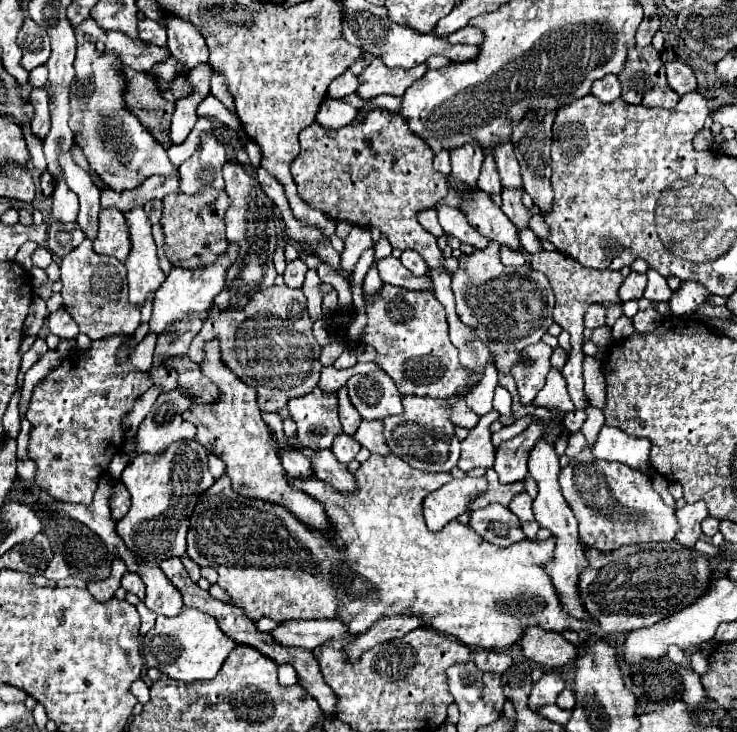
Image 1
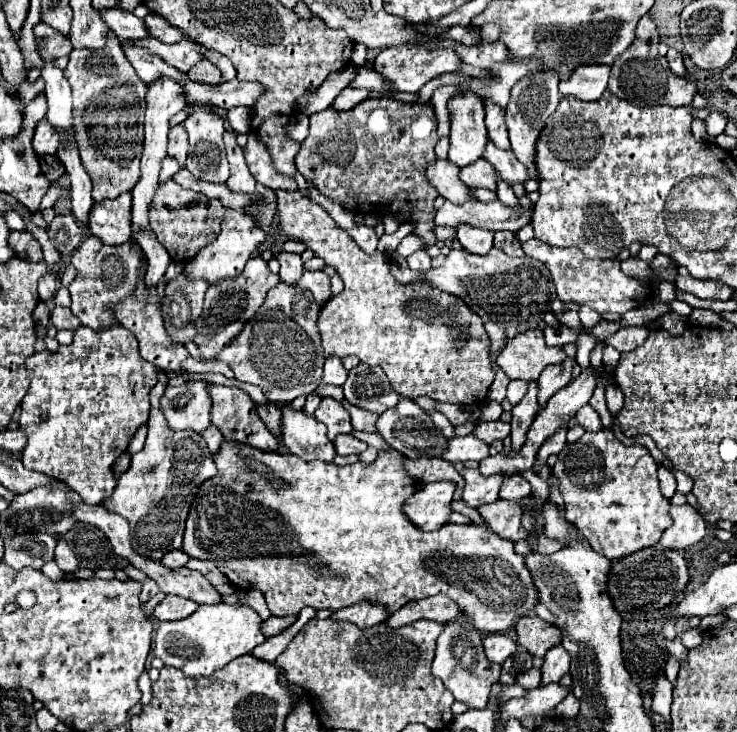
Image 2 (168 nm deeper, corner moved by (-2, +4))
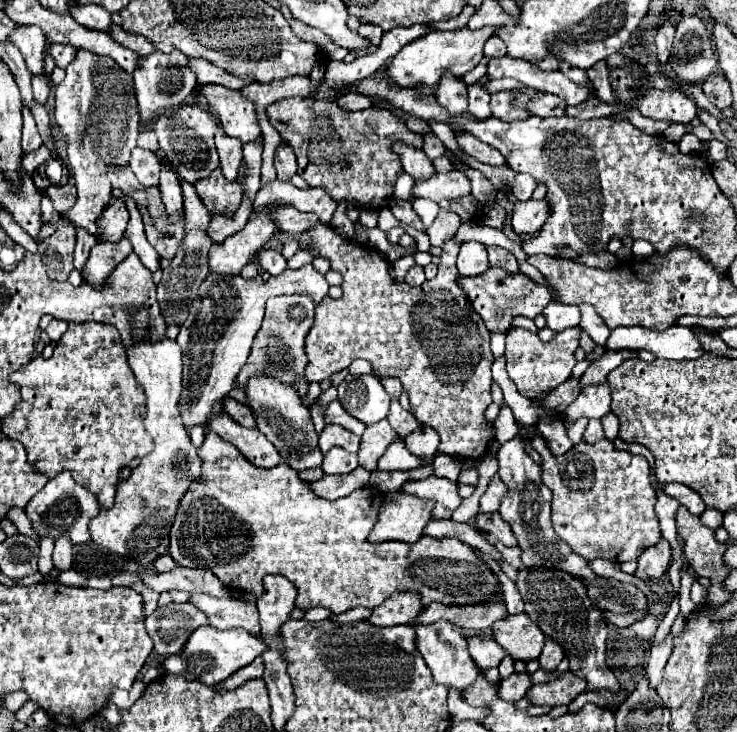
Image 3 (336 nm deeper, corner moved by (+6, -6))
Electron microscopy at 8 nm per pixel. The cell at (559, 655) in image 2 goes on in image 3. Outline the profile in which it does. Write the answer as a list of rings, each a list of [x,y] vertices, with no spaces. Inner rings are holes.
[[[546,638],[544,642],[544,650],[540,654],[540,666],[542,668],[548,668],[548,670],[556,670],[556,666],[560,664],[560,660],[564,658],[564,652],[562,648],[558,648],[558,644],[554,644],[554,640]]]

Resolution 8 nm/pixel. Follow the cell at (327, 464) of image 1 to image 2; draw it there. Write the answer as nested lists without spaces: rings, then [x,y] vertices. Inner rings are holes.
[[[290,406],[282,408],[282,446],[306,462],[332,462],[336,456],[334,444],[326,438],[326,426]]]

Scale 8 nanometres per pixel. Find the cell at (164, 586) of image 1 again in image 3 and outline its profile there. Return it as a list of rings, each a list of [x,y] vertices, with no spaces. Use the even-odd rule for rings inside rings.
[[[176,602],[156,608],[146,618],[146,630],[154,642],[154,652],[158,656],[178,654],[184,648],[186,638],[190,638],[190,632],[206,624],[206,614],[200,608],[194,608],[194,604]]]

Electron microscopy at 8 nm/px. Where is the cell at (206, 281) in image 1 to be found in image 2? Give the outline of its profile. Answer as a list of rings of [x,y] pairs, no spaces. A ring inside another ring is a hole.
[[[228,208],[226,216],[222,220],[220,236],[212,244],[208,244],[206,248],[202,248],[196,258],[192,258],[190,262],[186,262],[182,274],[186,278],[190,278],[190,280],[202,278],[202,280],[208,282],[208,286],[216,286],[218,282],[224,282],[226,278],[236,278],[244,270],[246,262],[250,260],[252,252],[256,250],[256,246],[262,240],[264,240],[264,232],[258,226],[254,226],[254,222],[252,222],[250,216],[242,214],[240,210]]]

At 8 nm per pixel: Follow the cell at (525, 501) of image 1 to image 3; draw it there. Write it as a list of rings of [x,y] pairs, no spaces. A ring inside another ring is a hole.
[[[494,474],[486,492],[480,496],[480,512],[496,512],[504,492],[506,492],[506,486],[502,484],[502,480],[498,480],[498,474]]]

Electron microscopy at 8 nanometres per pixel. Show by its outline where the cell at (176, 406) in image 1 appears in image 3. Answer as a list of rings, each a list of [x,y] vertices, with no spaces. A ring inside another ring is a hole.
[[[306,264],[298,270],[286,268],[280,276],[272,276],[270,280],[264,280],[262,276],[244,280],[240,276],[222,276],[218,272],[210,272],[200,284],[188,318],[184,320],[176,338],[184,356],[184,386],[180,400],[184,426],[190,428],[204,424],[210,416],[212,404],[220,398],[226,398],[226,394],[232,390],[240,368],[246,364],[252,340],[262,324],[264,304],[268,298],[282,294],[308,294],[318,304],[328,294],[328,288],[330,284],[326,282],[324,274],[314,270],[312,264]]]

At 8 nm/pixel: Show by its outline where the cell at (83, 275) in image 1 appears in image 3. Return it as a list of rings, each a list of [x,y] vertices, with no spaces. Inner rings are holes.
[[[122,238],[116,244],[98,242],[90,252],[82,278],[86,278],[92,286],[98,286],[130,252],[132,252],[132,244],[128,238]]]

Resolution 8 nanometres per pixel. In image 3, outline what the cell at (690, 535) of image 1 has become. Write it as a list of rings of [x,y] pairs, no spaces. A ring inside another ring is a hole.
[[[662,538],[654,548],[646,548],[644,554],[638,558],[638,568],[636,568],[634,576],[644,582],[662,578],[668,572],[670,560],[672,560],[670,544],[668,544],[668,540]]]

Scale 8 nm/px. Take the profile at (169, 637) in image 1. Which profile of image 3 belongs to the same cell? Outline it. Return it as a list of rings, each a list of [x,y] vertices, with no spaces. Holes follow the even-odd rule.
[[[202,626],[198,628],[190,640],[186,642],[184,650],[176,656],[168,656],[164,660],[164,668],[170,674],[182,674],[188,680],[198,680],[204,682],[208,686],[222,682],[224,678],[228,678],[230,674],[234,674],[236,670],[248,666],[256,656],[260,656],[268,646],[250,636],[250,632],[246,632],[244,628],[230,628],[230,630],[216,630],[212,626]]]

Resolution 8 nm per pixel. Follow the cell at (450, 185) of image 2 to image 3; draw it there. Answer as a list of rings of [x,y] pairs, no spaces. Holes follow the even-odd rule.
[[[394,142],[392,144],[392,152],[396,152],[400,156],[402,168],[414,180],[426,180],[426,178],[436,174],[434,166],[432,166],[432,160],[428,160],[428,156],[424,154],[422,148],[416,148],[416,146],[410,146],[410,144],[402,144],[402,142]]]

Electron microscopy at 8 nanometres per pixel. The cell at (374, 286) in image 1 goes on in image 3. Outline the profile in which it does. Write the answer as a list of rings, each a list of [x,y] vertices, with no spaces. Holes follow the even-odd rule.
[[[280,144],[276,150],[274,166],[278,170],[280,180],[290,180],[296,174],[296,156],[288,144]]]

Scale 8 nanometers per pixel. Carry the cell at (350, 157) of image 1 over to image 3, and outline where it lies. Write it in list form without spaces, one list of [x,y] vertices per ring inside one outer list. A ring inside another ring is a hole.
[[[286,98],[286,104],[278,104],[278,118],[274,118],[274,104],[266,108],[266,116],[270,124],[278,130],[282,136],[282,142],[294,148],[294,154],[298,158],[298,174],[310,184],[310,186],[322,186],[328,194],[332,194],[338,202],[346,200],[354,206],[368,206],[374,204],[376,208],[386,208],[390,194],[394,190],[394,182],[398,172],[402,170],[398,154],[394,154],[392,138],[394,142],[406,142],[416,148],[422,148],[422,136],[410,132],[406,124],[402,124],[390,110],[386,108],[368,108],[362,112],[342,112],[338,104],[320,104],[320,100],[314,100],[314,104],[288,104],[288,100],[310,100],[310,98]]]

